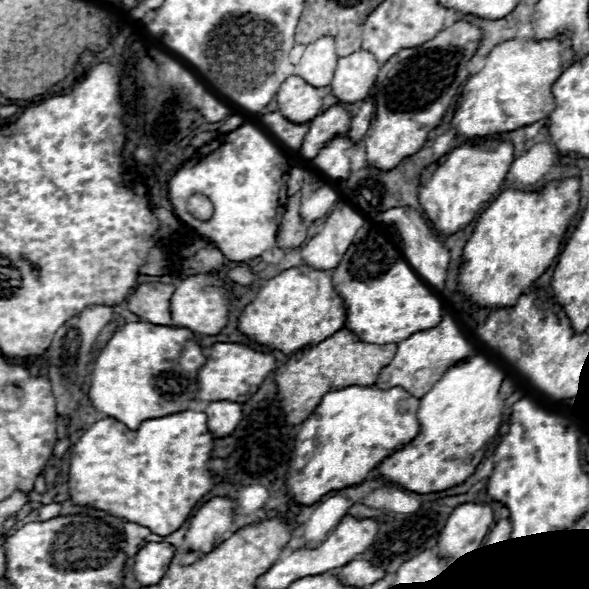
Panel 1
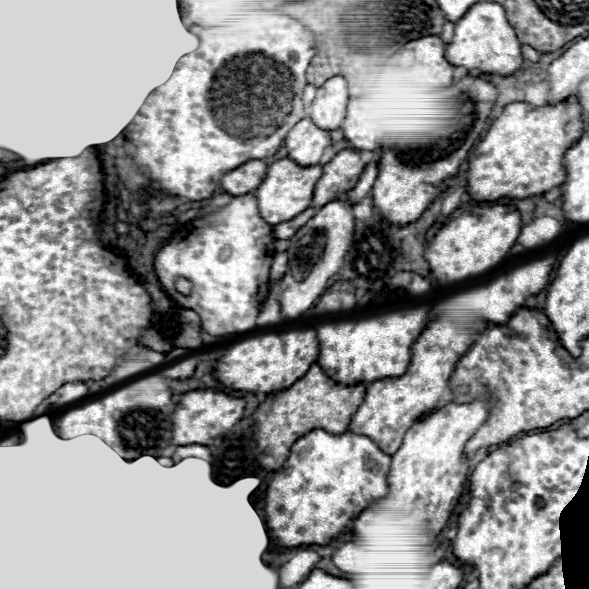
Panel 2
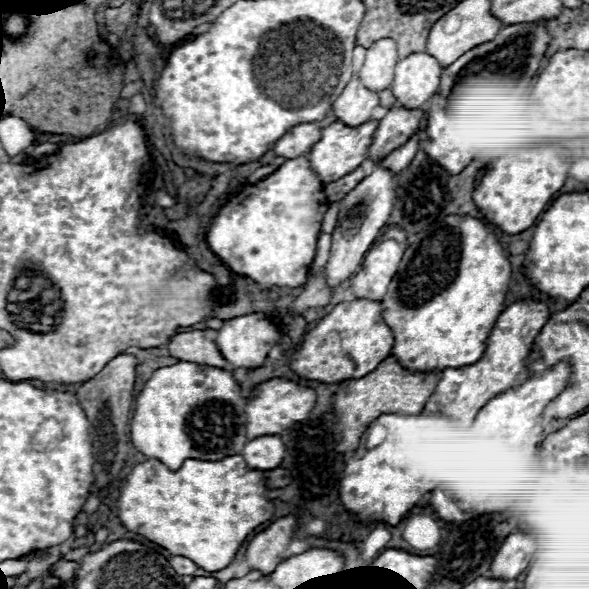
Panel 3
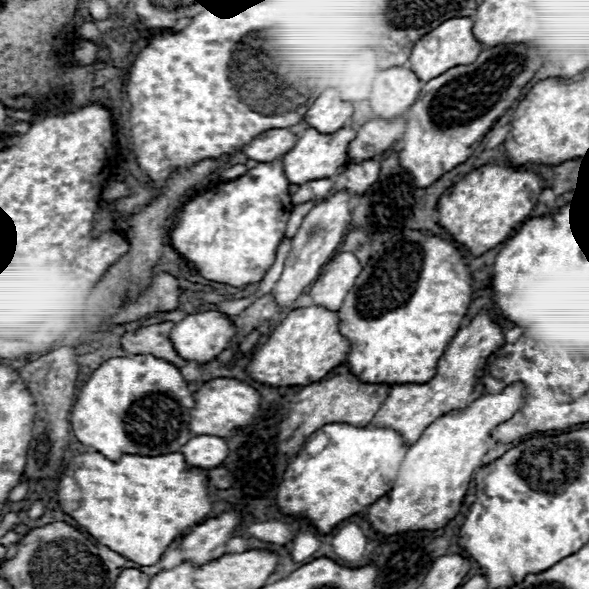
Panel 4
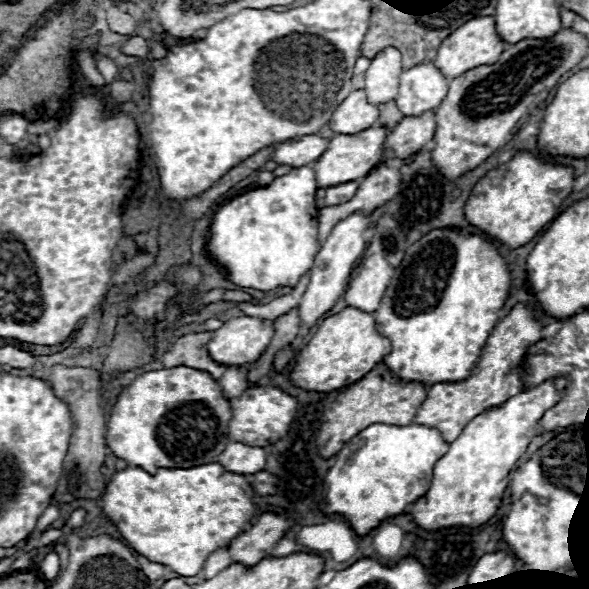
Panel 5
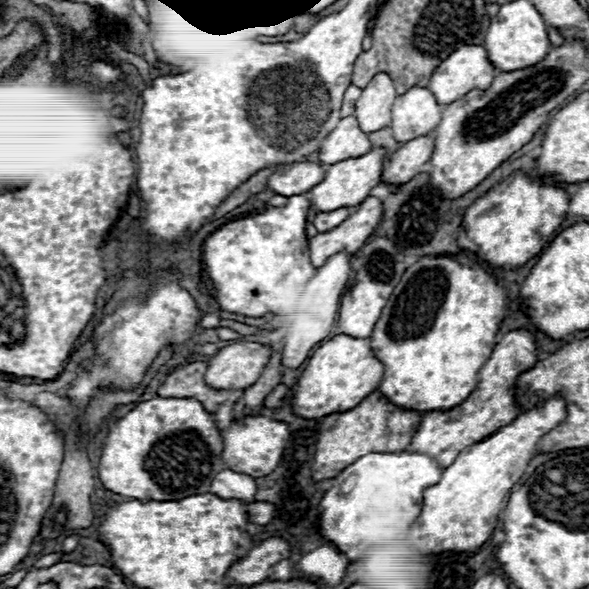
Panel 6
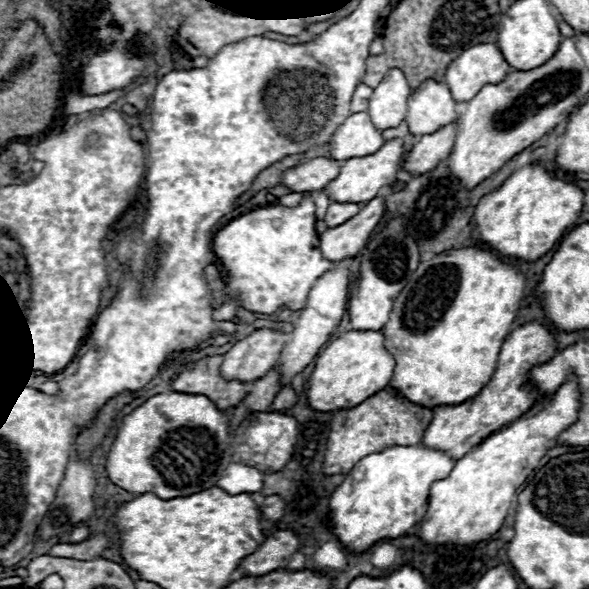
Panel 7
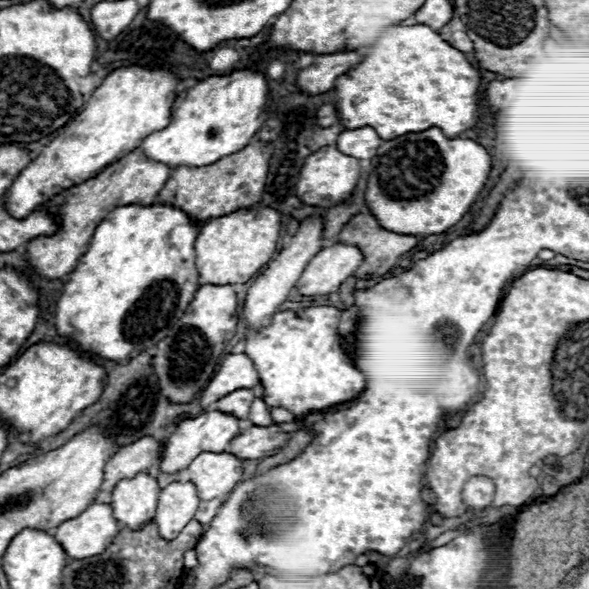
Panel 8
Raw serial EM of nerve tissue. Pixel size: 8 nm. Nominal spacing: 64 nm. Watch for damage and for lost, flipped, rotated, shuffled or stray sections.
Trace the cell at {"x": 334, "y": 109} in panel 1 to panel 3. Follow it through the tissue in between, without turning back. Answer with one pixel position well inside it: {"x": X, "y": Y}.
{"x": 400, "y": 124}

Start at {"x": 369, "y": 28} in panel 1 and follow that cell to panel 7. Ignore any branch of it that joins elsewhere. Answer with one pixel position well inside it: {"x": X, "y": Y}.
{"x": 468, "y": 75}

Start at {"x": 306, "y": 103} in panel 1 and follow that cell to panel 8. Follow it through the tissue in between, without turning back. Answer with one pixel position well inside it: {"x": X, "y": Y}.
{"x": 214, "y": 472}

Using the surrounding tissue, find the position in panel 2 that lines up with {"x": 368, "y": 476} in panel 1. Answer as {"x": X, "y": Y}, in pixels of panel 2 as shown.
{"x": 334, "y": 536}

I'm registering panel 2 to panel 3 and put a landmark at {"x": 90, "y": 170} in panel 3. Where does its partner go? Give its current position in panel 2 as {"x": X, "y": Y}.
{"x": 40, "y": 195}

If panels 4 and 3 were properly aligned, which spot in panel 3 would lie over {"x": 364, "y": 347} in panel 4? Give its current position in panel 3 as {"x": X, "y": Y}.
{"x": 416, "y": 331}

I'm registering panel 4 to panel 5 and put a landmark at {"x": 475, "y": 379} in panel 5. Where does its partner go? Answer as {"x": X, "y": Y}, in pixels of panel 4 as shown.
{"x": 442, "y": 377}

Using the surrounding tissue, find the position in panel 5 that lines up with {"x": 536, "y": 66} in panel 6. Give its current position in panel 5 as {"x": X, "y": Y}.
{"x": 546, "y": 36}

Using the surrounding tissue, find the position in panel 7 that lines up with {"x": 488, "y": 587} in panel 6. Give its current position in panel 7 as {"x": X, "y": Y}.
{"x": 492, "y": 587}

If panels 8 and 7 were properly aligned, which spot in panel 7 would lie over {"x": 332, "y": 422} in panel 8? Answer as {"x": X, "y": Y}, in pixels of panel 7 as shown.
{"x": 244, "y": 199}

